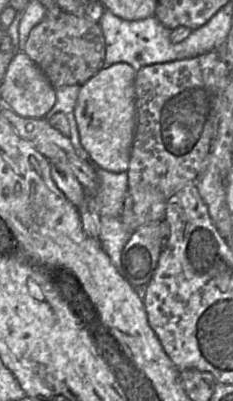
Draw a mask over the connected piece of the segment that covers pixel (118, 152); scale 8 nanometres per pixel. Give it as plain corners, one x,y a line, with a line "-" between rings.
127,63
103,67
82,85
75,119
83,148
99,168
127,172
136,131
135,79
137,71

